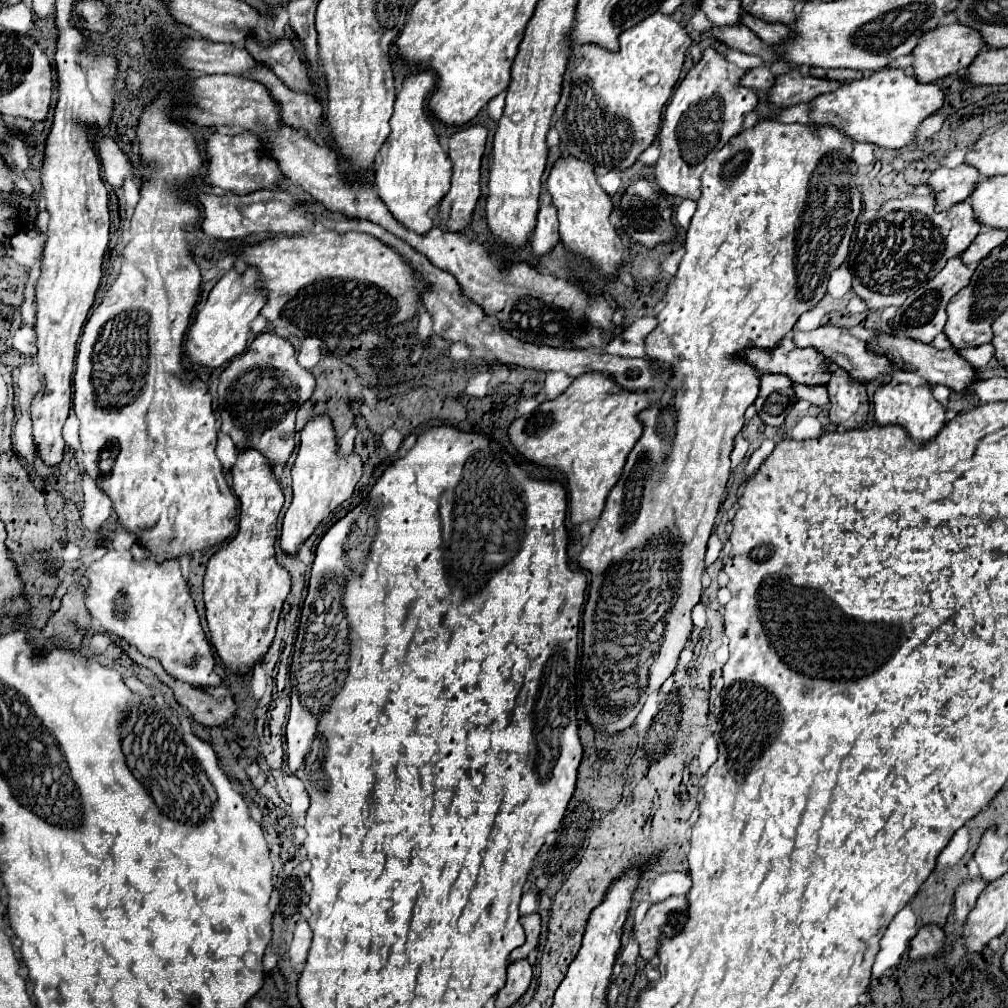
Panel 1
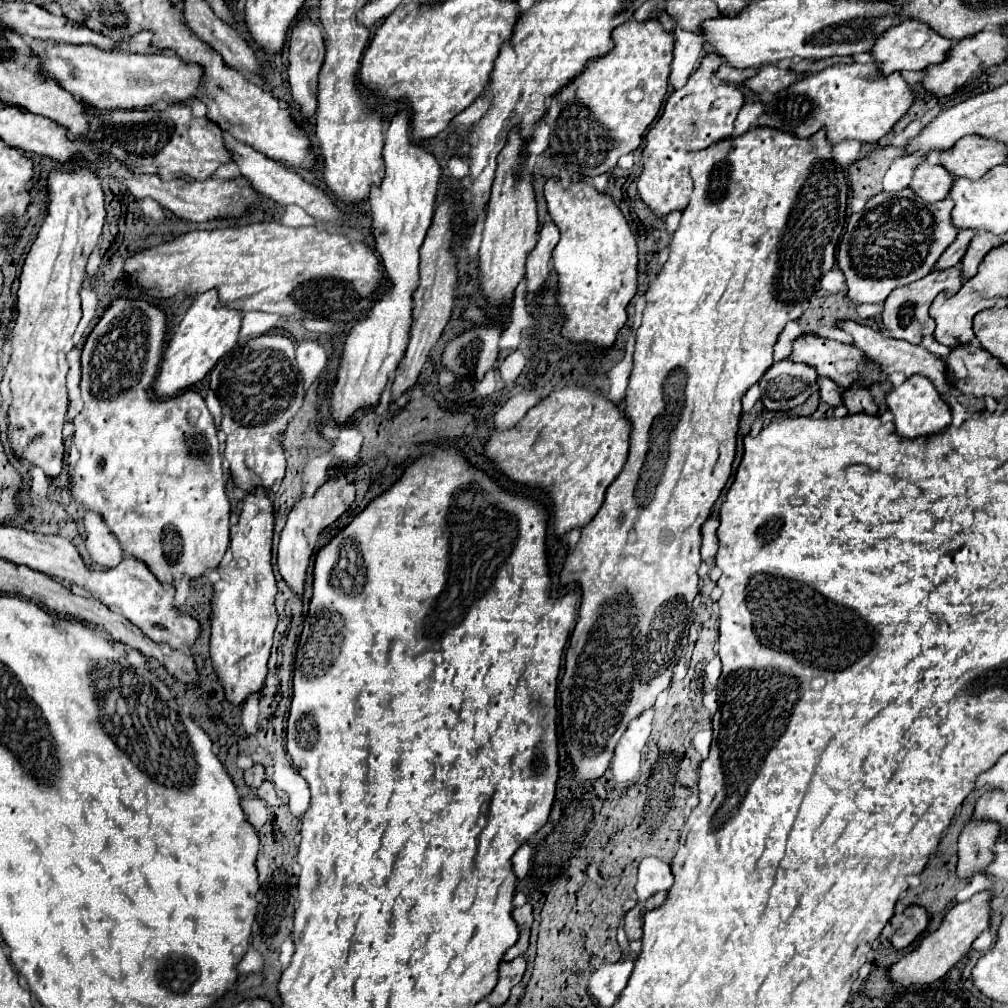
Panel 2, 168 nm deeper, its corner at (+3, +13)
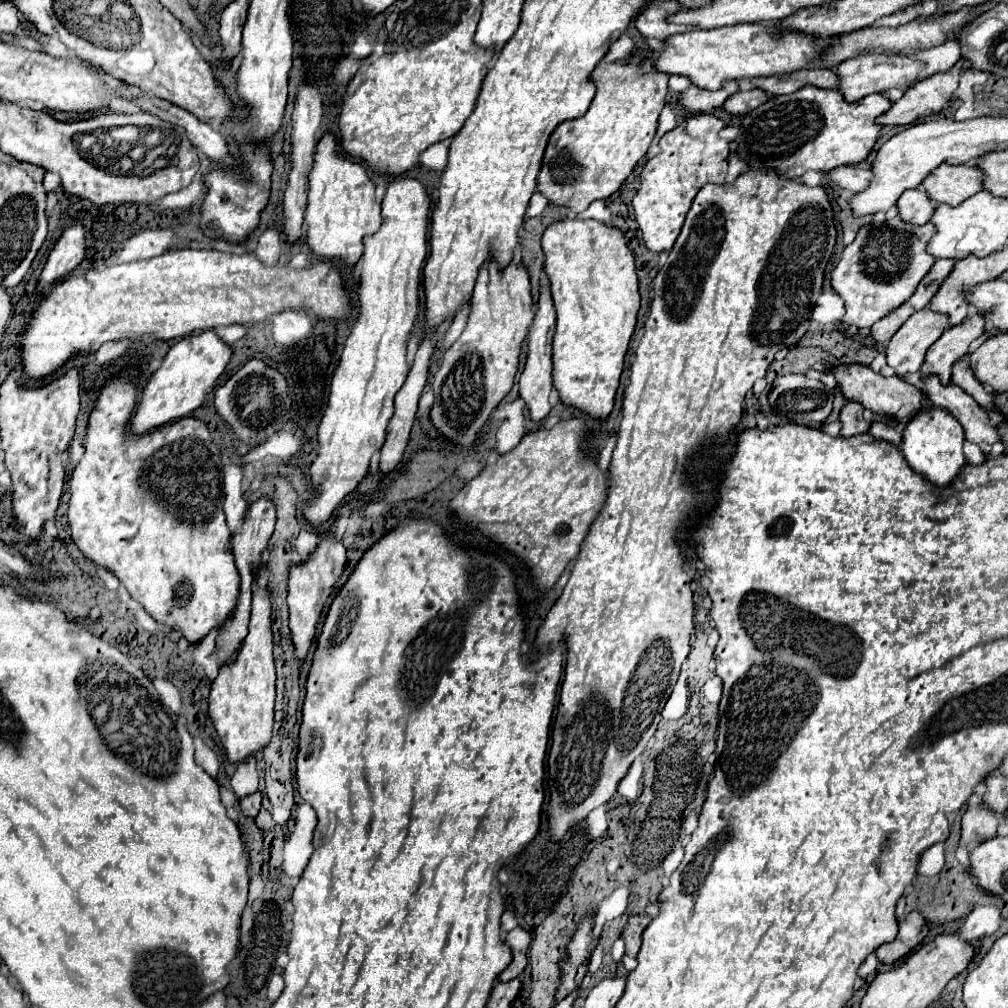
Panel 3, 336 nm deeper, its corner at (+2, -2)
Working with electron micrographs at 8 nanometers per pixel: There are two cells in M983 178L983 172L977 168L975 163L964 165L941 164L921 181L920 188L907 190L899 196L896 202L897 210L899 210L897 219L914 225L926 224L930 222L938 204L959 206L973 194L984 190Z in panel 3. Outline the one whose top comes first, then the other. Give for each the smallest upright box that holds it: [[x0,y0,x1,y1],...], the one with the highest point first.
[[921,163,984,207],[896,188,938,225]]

